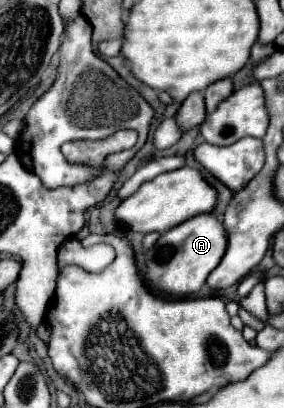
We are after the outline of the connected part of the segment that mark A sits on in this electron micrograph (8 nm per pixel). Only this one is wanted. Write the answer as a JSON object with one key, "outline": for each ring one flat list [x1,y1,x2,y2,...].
{"outline":[[202,213,178,227,162,233,154,247,146,253,144,281,158,295,186,297,200,291,210,271,220,263,226,249,226,233,220,219,214,213]]}

